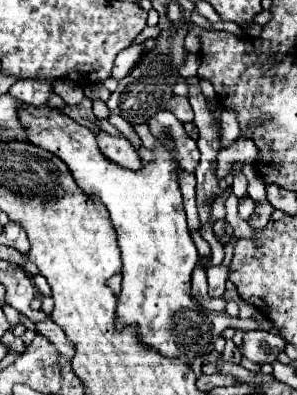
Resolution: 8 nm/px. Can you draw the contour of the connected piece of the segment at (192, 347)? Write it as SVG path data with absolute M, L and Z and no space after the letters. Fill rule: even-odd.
M23 104L19 118L27 128L29 142L59 156L69 166L79 188L87 196L101 200L109 212L109 220L117 232L123 258L123 284L117 302L119 328L137 324L143 344L149 344L161 354L177 356L189 364L195 358L209 354L213 350L213 340L227 326L241 330L277 332L267 318L255 322L253 318L241 320L221 312L203 310L191 296L189 282L191 272L199 262L199 254L185 220L177 178L179 162L171 138L157 136L157 144L151 150L153 160L143 162L139 170L127 170L125 166L119 166L101 154L91 128L77 124L59 110L53 110L49 106L33 108Z

